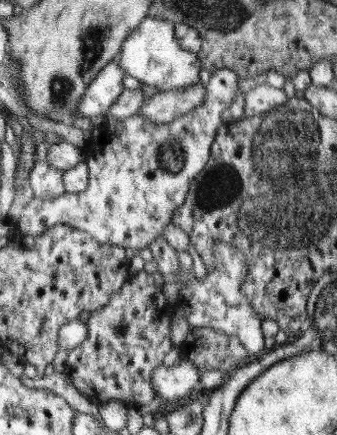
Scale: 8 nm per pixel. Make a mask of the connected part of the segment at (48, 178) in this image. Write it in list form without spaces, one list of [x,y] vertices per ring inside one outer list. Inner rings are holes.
[[[46,160],[36,162],[35,167],[31,169],[30,178],[31,191],[35,198],[41,201],[54,201],[65,191],[65,183],[63,183],[63,171],[49,167]]]

